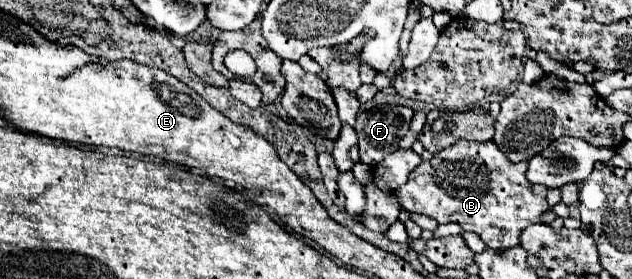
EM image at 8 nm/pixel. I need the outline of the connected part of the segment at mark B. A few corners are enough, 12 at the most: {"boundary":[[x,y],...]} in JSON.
{"boundary":[[458,140],[410,174],[408,212],[518,246],[550,210],[490,142]]}

